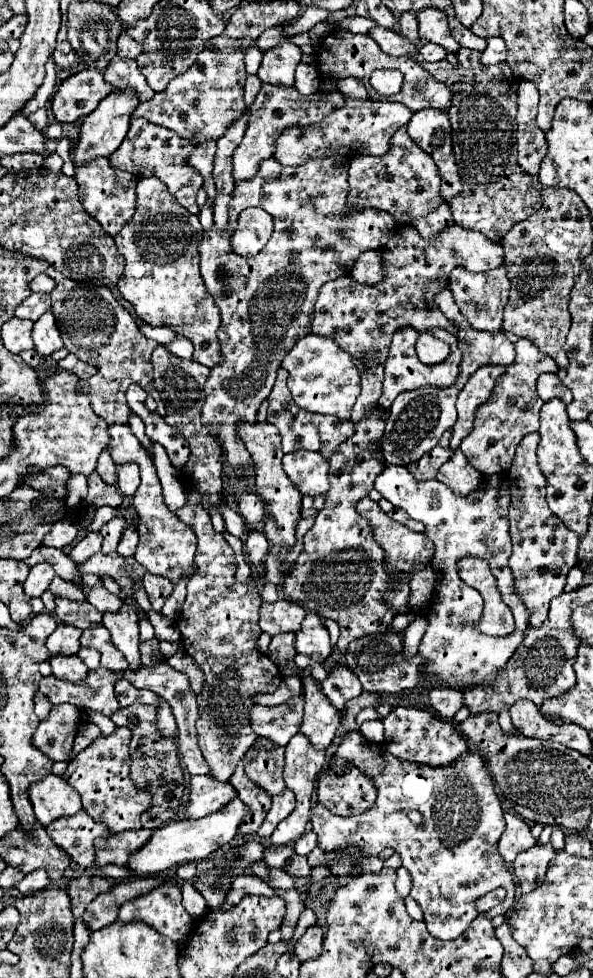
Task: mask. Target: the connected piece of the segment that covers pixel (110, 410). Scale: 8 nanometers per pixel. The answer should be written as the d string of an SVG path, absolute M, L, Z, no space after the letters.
M63 277L51 291L51 301L65 347L73 355L81 357L81 361L87 361L99 369L93 377L79 381L79 391L89 393L93 411L109 425L127 423L129 407L125 401L125 391L131 383L147 387L153 381L151 351L157 347L157 341L147 339L141 333L139 323L107 287L81 285Z

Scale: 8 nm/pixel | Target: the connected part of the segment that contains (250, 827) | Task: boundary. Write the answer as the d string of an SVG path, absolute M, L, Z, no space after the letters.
M255 746L251 747L243 759L239 761L237 771L233 773L233 779L229 779L229 783L239 791L241 799L251 809L251 817L247 821L243 821L241 827L239 827L239 833L241 835L255 833L261 827L261 823L265 821L265 815L267 815L267 811L271 807L271 797L265 795L265 791L261 791L251 779L247 779L247 775L245 774L246 763L254 759L257 752L258 750Z

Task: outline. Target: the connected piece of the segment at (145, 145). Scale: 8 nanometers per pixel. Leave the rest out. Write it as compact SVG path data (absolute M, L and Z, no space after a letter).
M131 119L129 133L127 137L123 139L121 147L109 157L111 165L117 167L117 169L125 169L129 171L131 175L135 175L137 179L143 179L143 177L149 177L149 175L155 175L157 179L161 179L167 189L177 197L177 201L189 211L189 213L199 213L197 209L197 203L195 203L195 197L197 197L197 191L201 189L203 185L203 177L197 169L193 169L187 159L189 155L195 151L195 145L189 143L189 141L183 141L177 133L165 129L165 127L157 127L153 123L149 123L147 119Z

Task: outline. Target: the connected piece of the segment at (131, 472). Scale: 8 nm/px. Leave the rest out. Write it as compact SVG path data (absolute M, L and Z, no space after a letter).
M133 463L121 465L117 471L117 487L123 495L133 495L139 487L139 467Z

